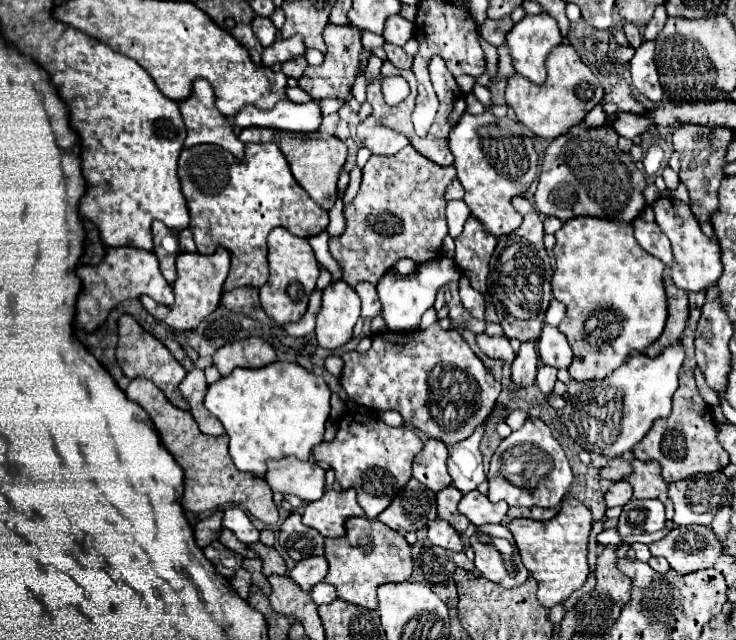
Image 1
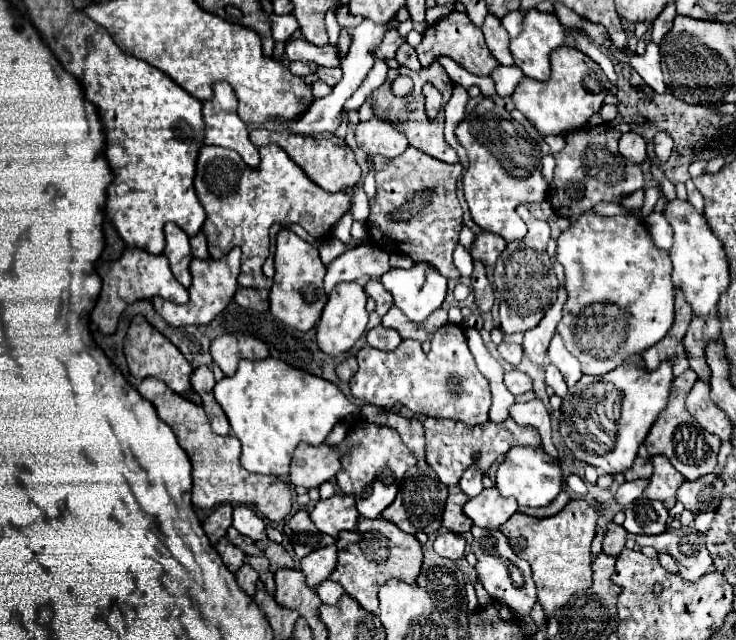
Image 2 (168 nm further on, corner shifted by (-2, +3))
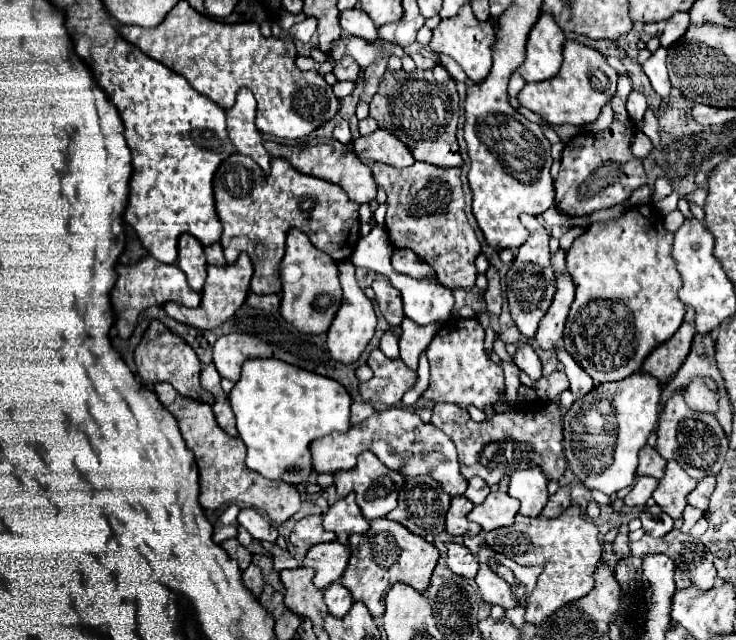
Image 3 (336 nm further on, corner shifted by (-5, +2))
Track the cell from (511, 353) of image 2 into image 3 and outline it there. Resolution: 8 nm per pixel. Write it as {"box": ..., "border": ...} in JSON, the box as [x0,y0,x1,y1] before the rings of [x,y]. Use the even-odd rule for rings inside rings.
{"box":[513,344,543,380],"border":[[[529,344],[517,348],[517,354],[515,354],[513,362],[515,362],[531,380],[539,380],[539,378],[543,376],[543,374],[541,374],[541,360],[539,360],[539,356],[535,354],[535,350],[533,350]]]}

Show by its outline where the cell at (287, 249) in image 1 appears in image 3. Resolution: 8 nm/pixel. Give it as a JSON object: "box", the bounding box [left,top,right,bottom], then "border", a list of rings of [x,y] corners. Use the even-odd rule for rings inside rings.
{"box":[281,228,341,334],"border":[[[293,228],[287,234],[285,258],[281,262],[281,282],[283,282],[283,298],[281,298],[281,316],[303,334],[323,334],[329,330],[339,306],[341,306],[341,284],[337,278],[337,262],[317,250],[305,232]]]}

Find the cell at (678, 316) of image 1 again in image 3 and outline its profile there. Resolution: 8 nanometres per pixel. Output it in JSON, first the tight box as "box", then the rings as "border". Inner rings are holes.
{"box":[641,308,695,386],"border":[[[687,308],[685,322],[681,324],[681,328],[645,358],[641,370],[647,374],[653,374],[661,382],[661,386],[665,386],[685,362],[691,350],[693,336],[695,336],[695,312]]]}

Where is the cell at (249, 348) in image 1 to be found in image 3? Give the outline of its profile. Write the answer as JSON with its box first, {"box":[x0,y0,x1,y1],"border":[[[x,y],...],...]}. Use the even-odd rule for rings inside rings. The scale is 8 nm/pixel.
{"box":[213,334,271,382],"border":[[[227,334],[213,346],[213,364],[221,378],[237,382],[241,366],[251,358],[271,358],[271,346],[253,334]]]}

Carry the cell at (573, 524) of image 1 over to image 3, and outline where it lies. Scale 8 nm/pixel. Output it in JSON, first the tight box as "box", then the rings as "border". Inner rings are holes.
{"box":[485,506,603,624],"border":[[[569,506],[565,514],[547,520],[547,518],[527,518],[517,514],[515,522],[507,528],[497,528],[485,534],[485,544],[515,560],[521,566],[541,566],[543,572],[537,580],[537,586],[531,598],[525,604],[525,620],[531,624],[543,622],[557,608],[583,598],[593,588],[593,572],[601,562],[603,546],[599,540],[597,526],[581,516],[577,506]]]}

